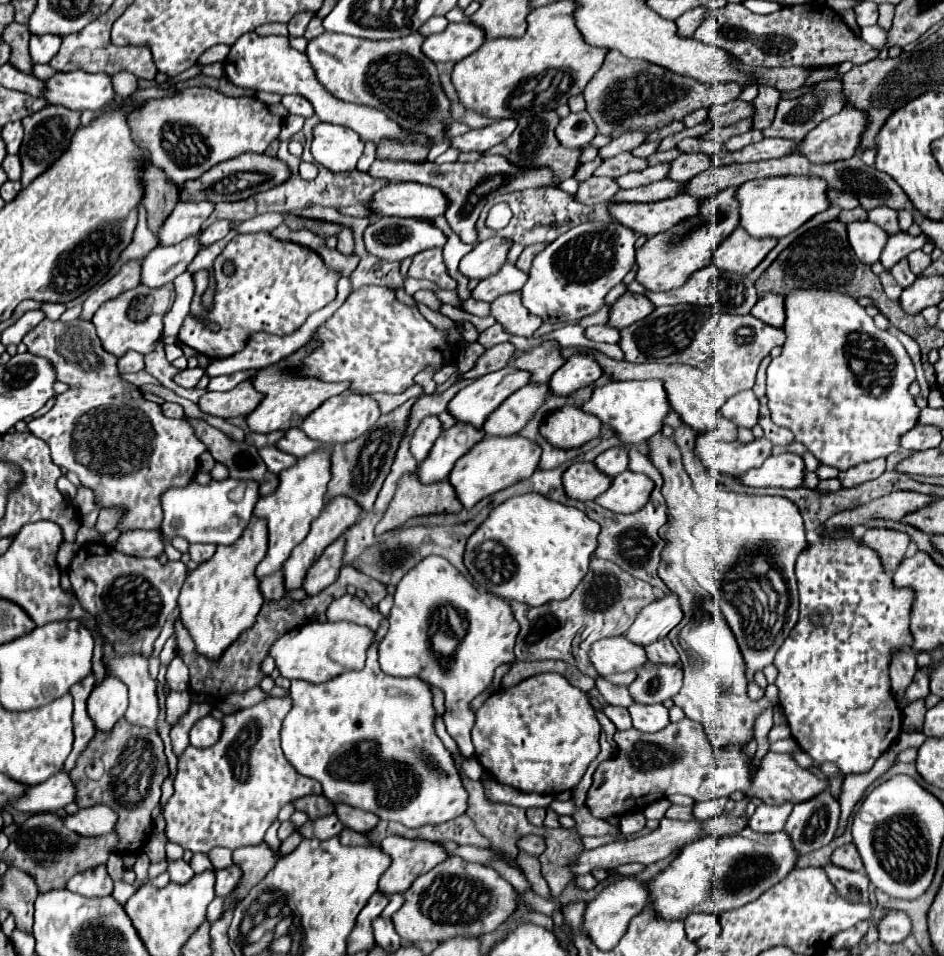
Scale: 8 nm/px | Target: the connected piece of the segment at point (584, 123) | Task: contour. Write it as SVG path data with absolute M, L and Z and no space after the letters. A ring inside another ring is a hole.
M587 111L581 113L569 113L565 119L561 119L561 123L555 129L557 139L561 141L563 147L577 147L583 149L585 145L589 145L593 141L593 137L597 135L597 127L593 125L593 119L589 117Z

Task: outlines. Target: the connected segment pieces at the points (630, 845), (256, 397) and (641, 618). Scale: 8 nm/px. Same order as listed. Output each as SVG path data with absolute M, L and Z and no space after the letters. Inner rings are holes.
M663 817L659 821L659 827L643 837L637 837L637 839L623 839L623 841L613 841L609 845L603 845L599 849L593 849L593 851L583 851L579 861L575 863L573 871L575 875L585 875L585 873L591 873L591 869L595 867L603 867L603 869L611 869L611 867L617 867L617 865L623 865L623 863L633 863L633 861L639 861L639 863L655 863L659 859L665 859L669 855L677 855L679 849L683 845L689 845L693 843L695 839L701 837L701 825L703 821L699 819L691 819L691 821L679 821L679 819L669 819L669 817Z
M251 381L239 383L235 389L225 391L225 393L215 393L207 391L199 399L199 409L203 413L221 417L221 419L231 419L231 417L247 417L261 401L261 393L255 391Z
M671 593L643 607L635 623L625 633L625 637L637 645L647 647L649 643L665 637L673 627L681 623L681 619L683 619L681 603L677 601L677 595Z

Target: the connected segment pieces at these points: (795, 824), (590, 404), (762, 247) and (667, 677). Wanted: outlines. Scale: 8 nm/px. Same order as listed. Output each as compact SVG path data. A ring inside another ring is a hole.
M829 789L811 797L811 801L797 803L785 823L785 831L791 835L799 855L827 845L839 829L839 815L839 801Z
M657 379L649 381L609 381L609 385L595 387L593 395L581 407L585 413L601 419L603 425L609 425L617 437L627 443L643 443L663 427L663 417L669 413L667 393L663 383Z
M737 227L727 241L723 241L715 251L715 265L721 271L747 275L751 273L765 255L777 245L775 239L755 239L749 237L741 227Z
M645 663L637 671L637 679L629 685L629 693L633 701L641 705L663 703L679 693L681 681L683 681L681 667Z

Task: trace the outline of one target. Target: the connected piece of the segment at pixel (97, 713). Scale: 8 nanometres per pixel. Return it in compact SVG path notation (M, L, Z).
M107 675L95 685L87 701L89 717L99 731L111 731L127 709L127 689L119 677Z

